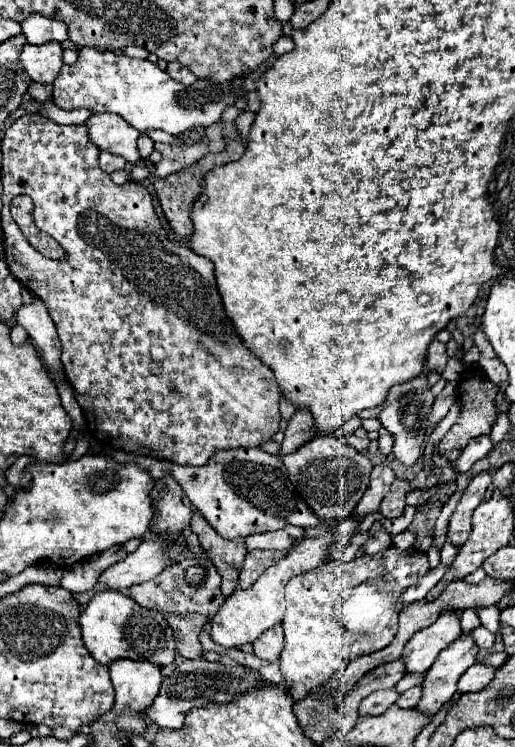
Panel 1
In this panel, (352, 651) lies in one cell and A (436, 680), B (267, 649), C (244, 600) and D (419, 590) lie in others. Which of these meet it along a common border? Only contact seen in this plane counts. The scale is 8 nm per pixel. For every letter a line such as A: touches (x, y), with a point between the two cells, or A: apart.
A: apart
B: touches (283, 641)
C: touches (290, 579)
D: touches (413, 585)

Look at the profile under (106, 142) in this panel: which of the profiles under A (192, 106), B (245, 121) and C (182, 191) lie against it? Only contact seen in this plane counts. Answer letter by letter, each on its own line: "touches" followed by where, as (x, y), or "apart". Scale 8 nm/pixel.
A: touches (121, 117)
B: apart
C: apart

